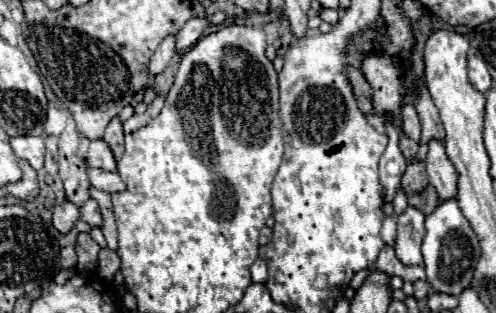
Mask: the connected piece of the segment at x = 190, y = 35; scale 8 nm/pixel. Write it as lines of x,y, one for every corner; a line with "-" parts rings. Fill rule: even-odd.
194,16
194,18
190,18
190,20
186,22
186,26
178,32
176,48
178,48
178,50
188,50
188,48
192,48
192,46
200,40
200,36
202,36
202,32
204,32
206,26
208,26
208,18
204,18
204,16

